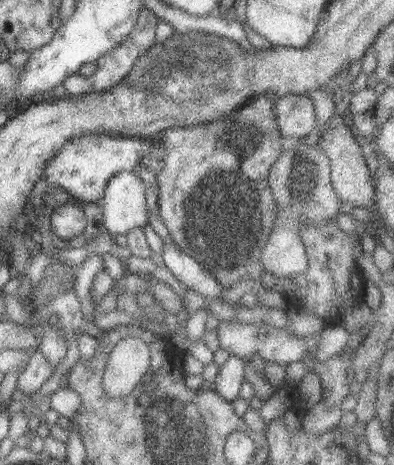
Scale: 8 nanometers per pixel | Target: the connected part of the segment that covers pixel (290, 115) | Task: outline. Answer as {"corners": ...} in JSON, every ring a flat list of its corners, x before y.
{"corners":[[287,93,275,98,271,113,279,136,284,142,305,138,311,130,318,128,313,104,306,95]]}

